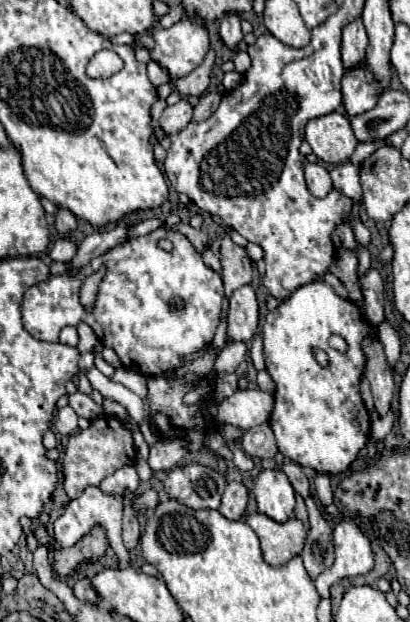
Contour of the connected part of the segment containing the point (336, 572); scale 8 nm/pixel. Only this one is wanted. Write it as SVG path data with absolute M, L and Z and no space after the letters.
M349 521L337 523L333 539L335 539L335 561L315 581L315 587L322 598L330 598L330 587L333 583L345 577L365 575L375 565L371 543L355 523Z

